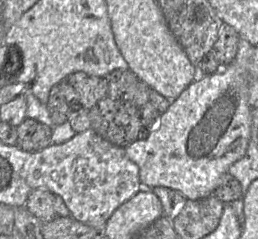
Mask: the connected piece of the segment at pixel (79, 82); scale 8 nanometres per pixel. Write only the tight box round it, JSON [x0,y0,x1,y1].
[60,72,108,110]

